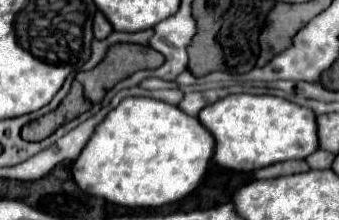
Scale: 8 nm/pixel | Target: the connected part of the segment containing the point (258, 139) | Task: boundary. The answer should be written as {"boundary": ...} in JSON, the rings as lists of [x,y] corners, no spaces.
{"boundary":[[[231,94],[215,104],[209,104],[199,120],[215,136],[213,162],[237,170],[253,172],[263,166],[285,160],[305,160],[319,148],[317,116],[299,104],[277,96],[253,96],[253,94]]]}

